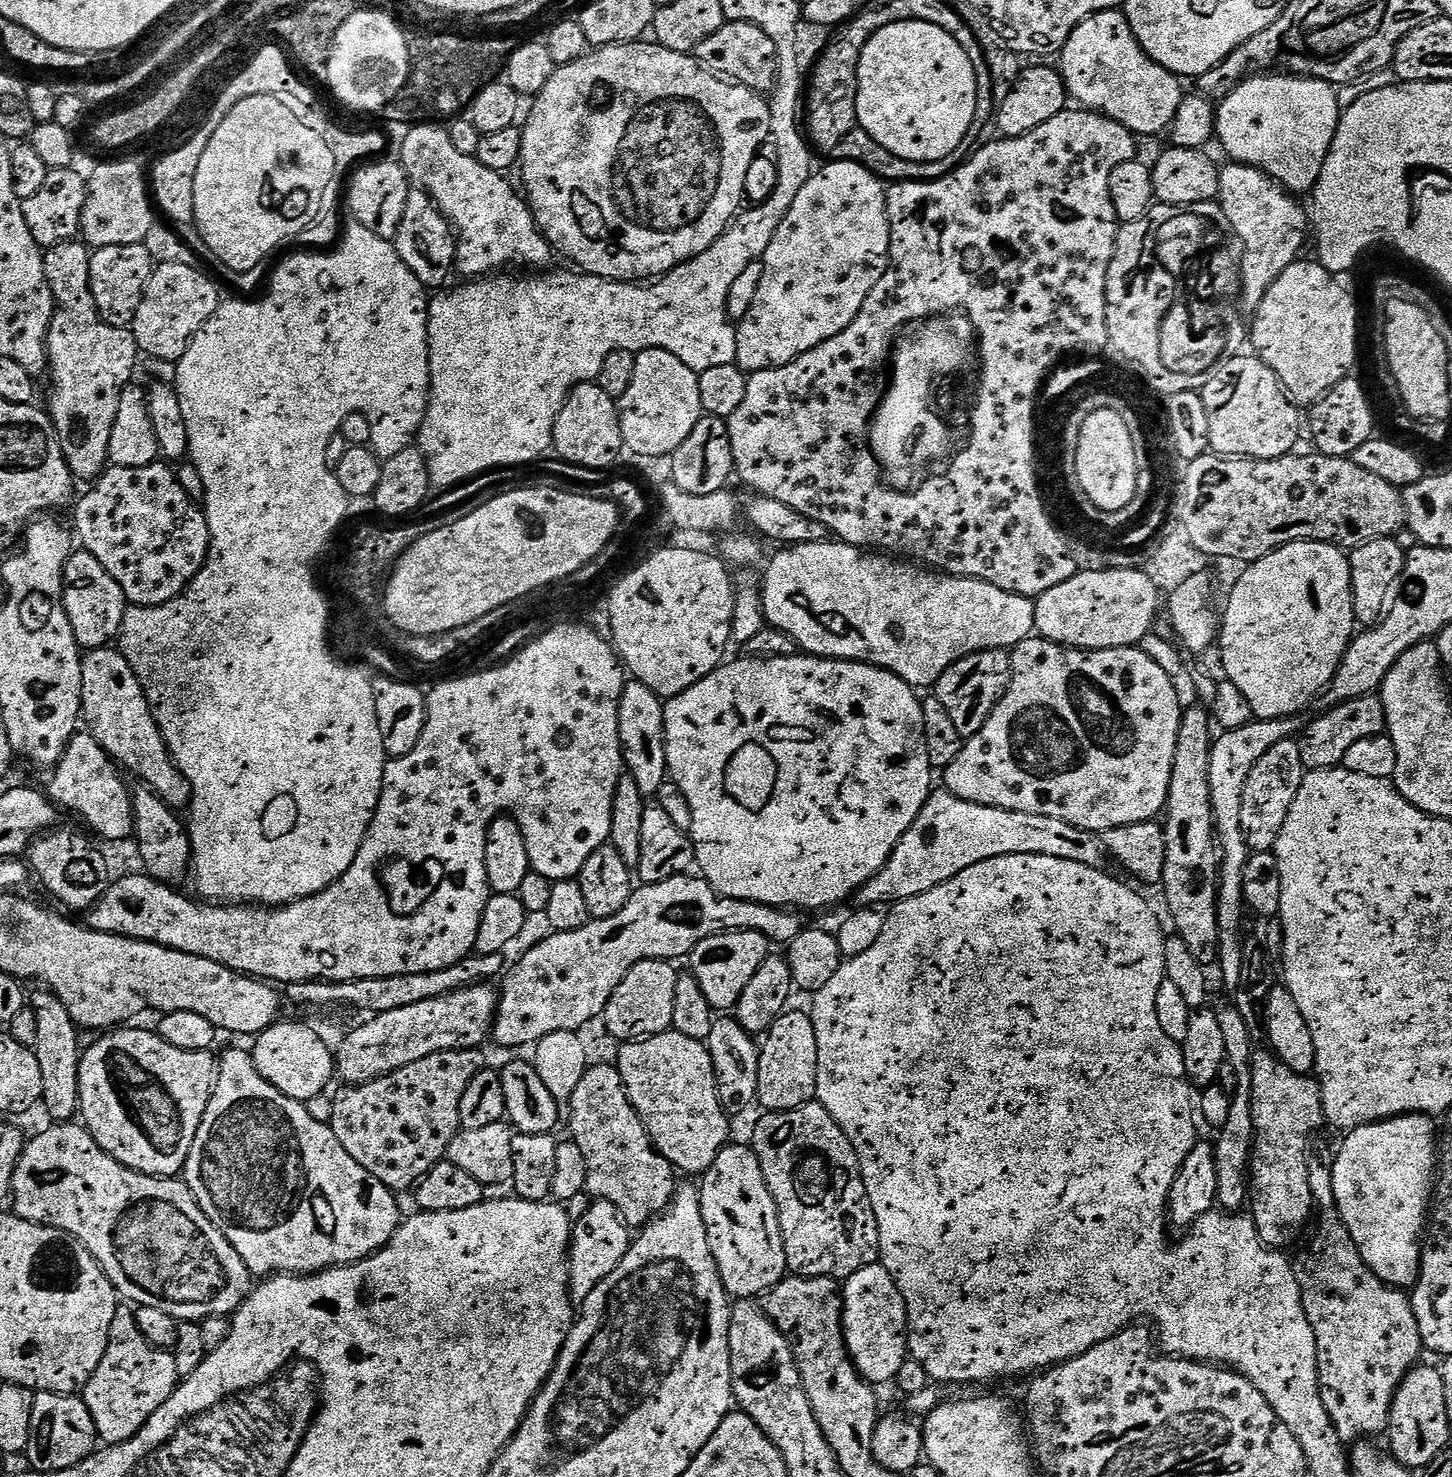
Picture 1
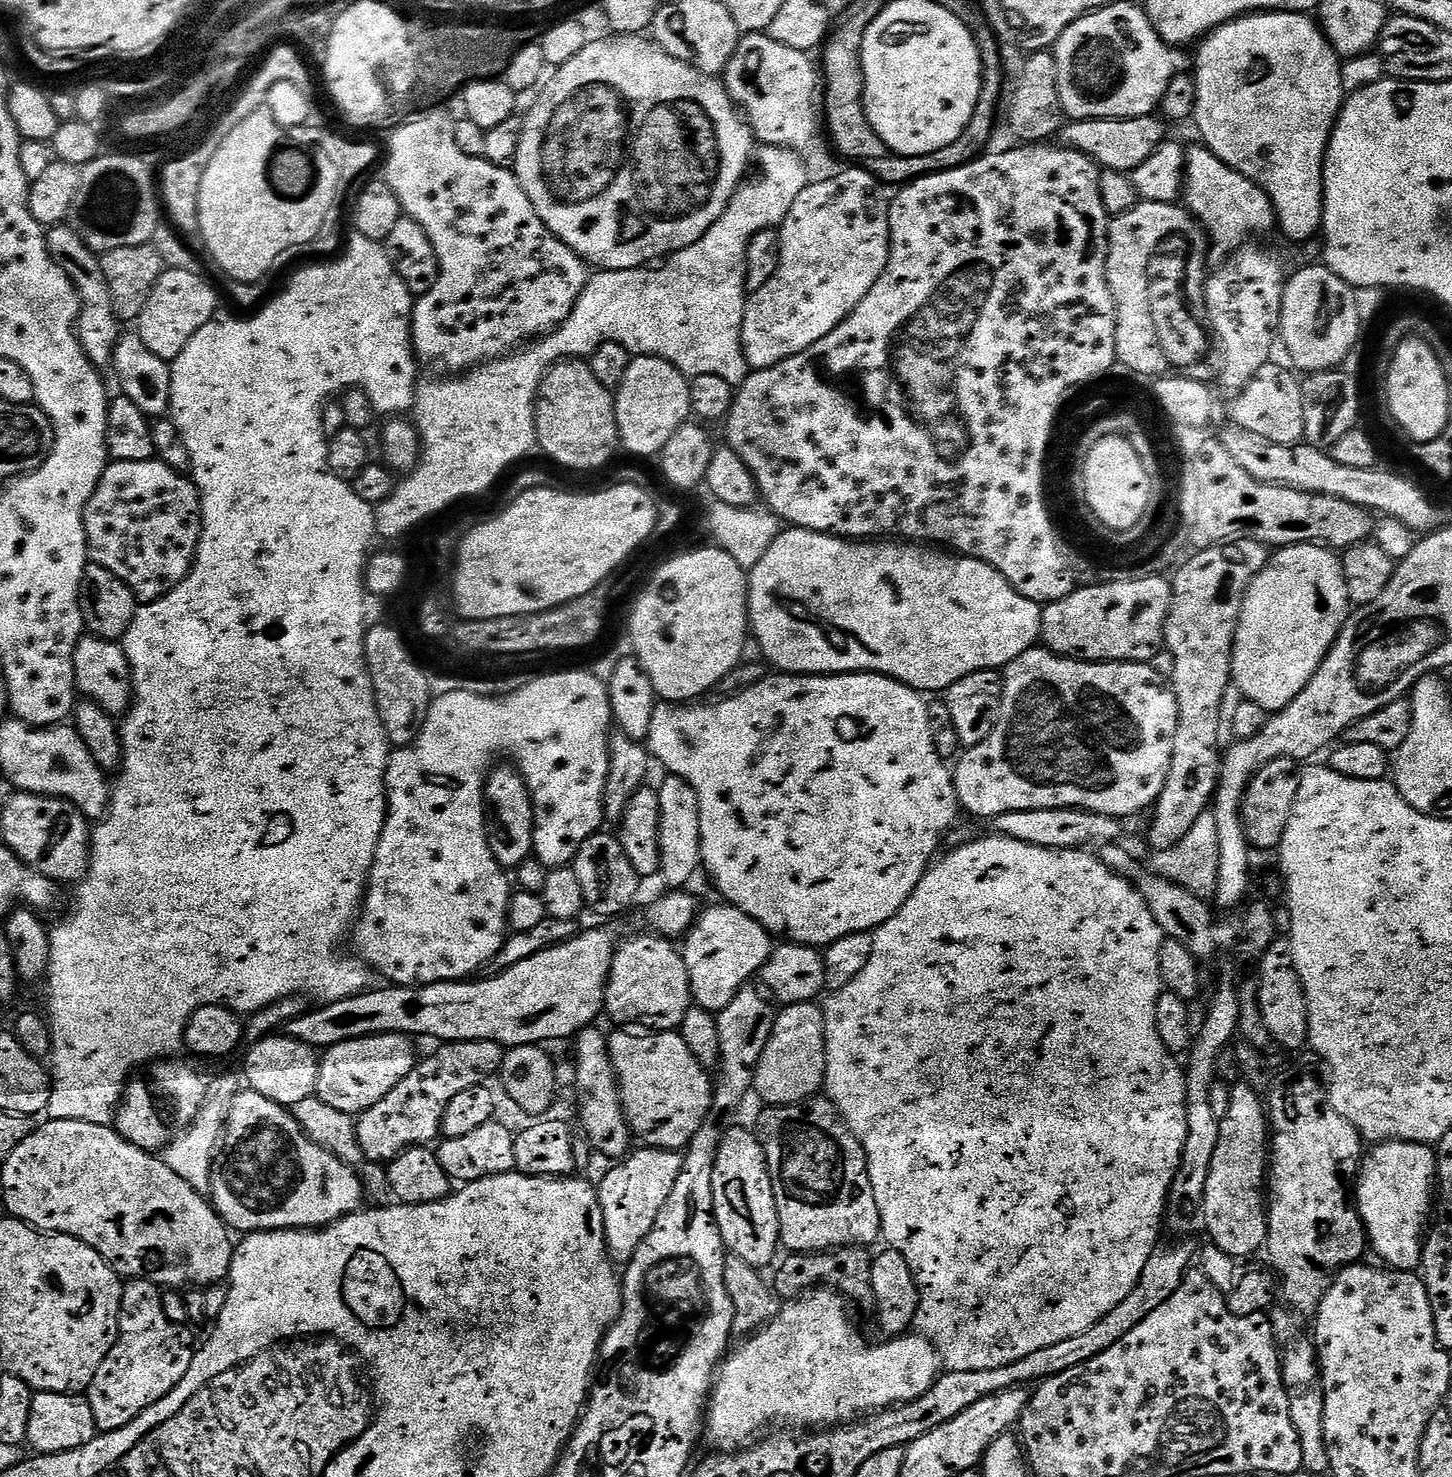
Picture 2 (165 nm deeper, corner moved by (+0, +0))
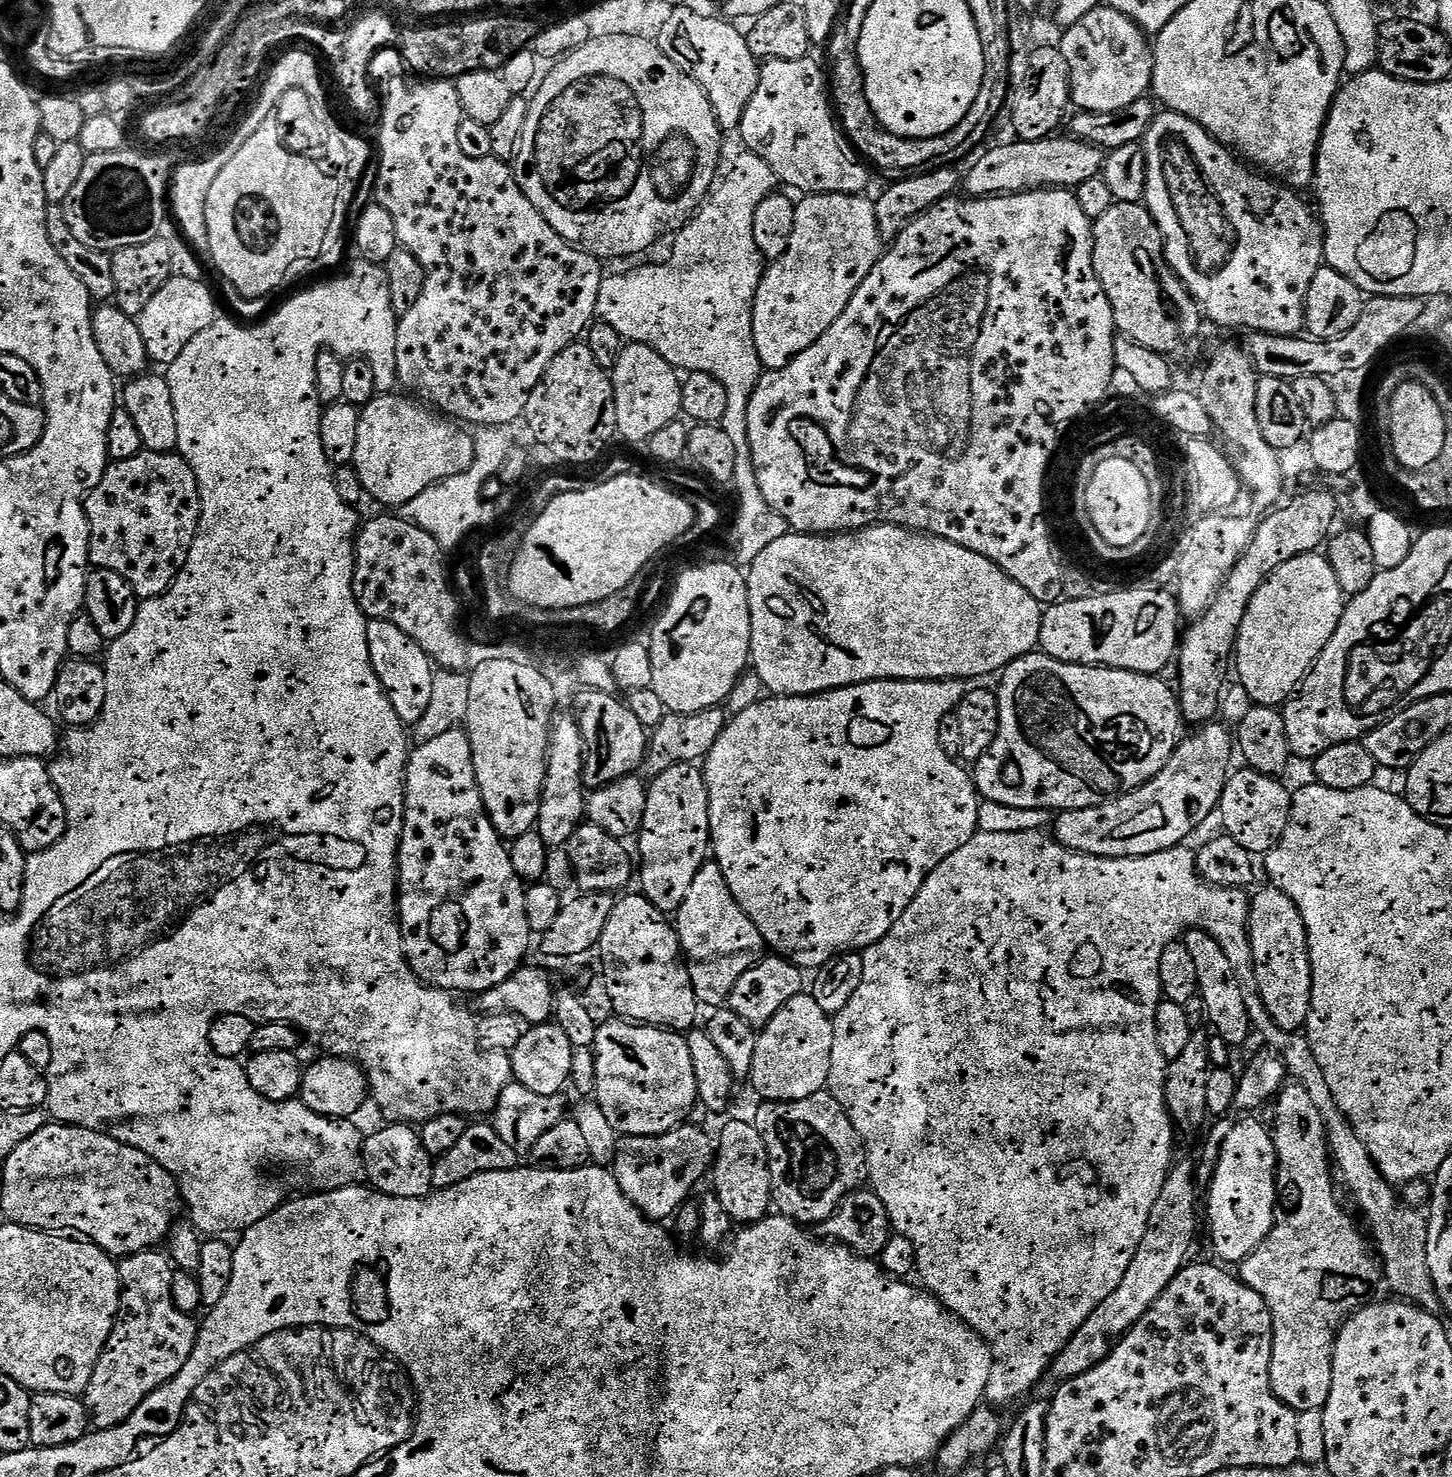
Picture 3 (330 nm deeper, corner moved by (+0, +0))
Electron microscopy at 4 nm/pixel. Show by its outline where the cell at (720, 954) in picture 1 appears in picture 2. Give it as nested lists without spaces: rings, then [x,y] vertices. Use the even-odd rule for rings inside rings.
[[[719,902],[713,908],[708,908],[699,913],[694,927],[687,933],[682,944],[682,955],[686,962],[686,970],[690,978],[692,987],[692,999],[701,1008],[705,1008],[710,1013],[718,1013],[738,994],[738,990],[749,983],[748,980],[757,975],[760,969],[768,961],[768,955],[772,953],[774,947],[773,937],[759,924],[750,914],[746,914],[740,908],[736,908],[727,902]]]

